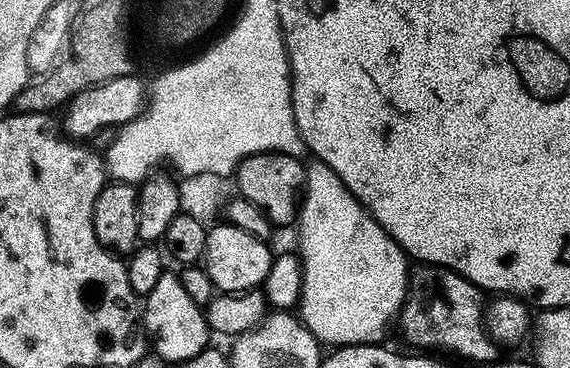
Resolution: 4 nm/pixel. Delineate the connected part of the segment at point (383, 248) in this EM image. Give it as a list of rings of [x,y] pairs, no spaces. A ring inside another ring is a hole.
[[[313,160],[307,166],[306,172],[304,174],[304,184],[306,188],[303,190],[302,193],[302,204],[299,206],[298,209],[298,226],[300,225],[300,235],[298,233],[298,256],[300,264],[303,266],[303,295],[300,298],[300,304],[298,306],[298,313],[301,318],[301,321],[304,322],[304,325],[307,326],[308,330],[315,335],[318,340],[321,341],[321,344],[330,346],[330,347],[339,347],[341,345],[361,345],[361,344],[377,344],[378,342],[381,342],[384,338],[382,338],[385,333],[386,329],[388,327],[388,323],[392,320],[392,322],[399,316],[400,310],[404,308],[404,304],[407,301],[408,294],[410,292],[410,261],[409,258],[406,256],[403,249],[401,249],[400,244],[394,240],[390,236],[389,233],[387,233],[386,230],[380,224],[378,224],[377,221],[375,221],[372,217],[372,214],[368,212],[367,209],[364,208],[363,205],[360,204],[359,201],[357,201],[354,194],[352,194],[348,188],[342,183],[342,179],[332,170],[332,168],[329,167],[329,165],[325,165],[324,162]]]

